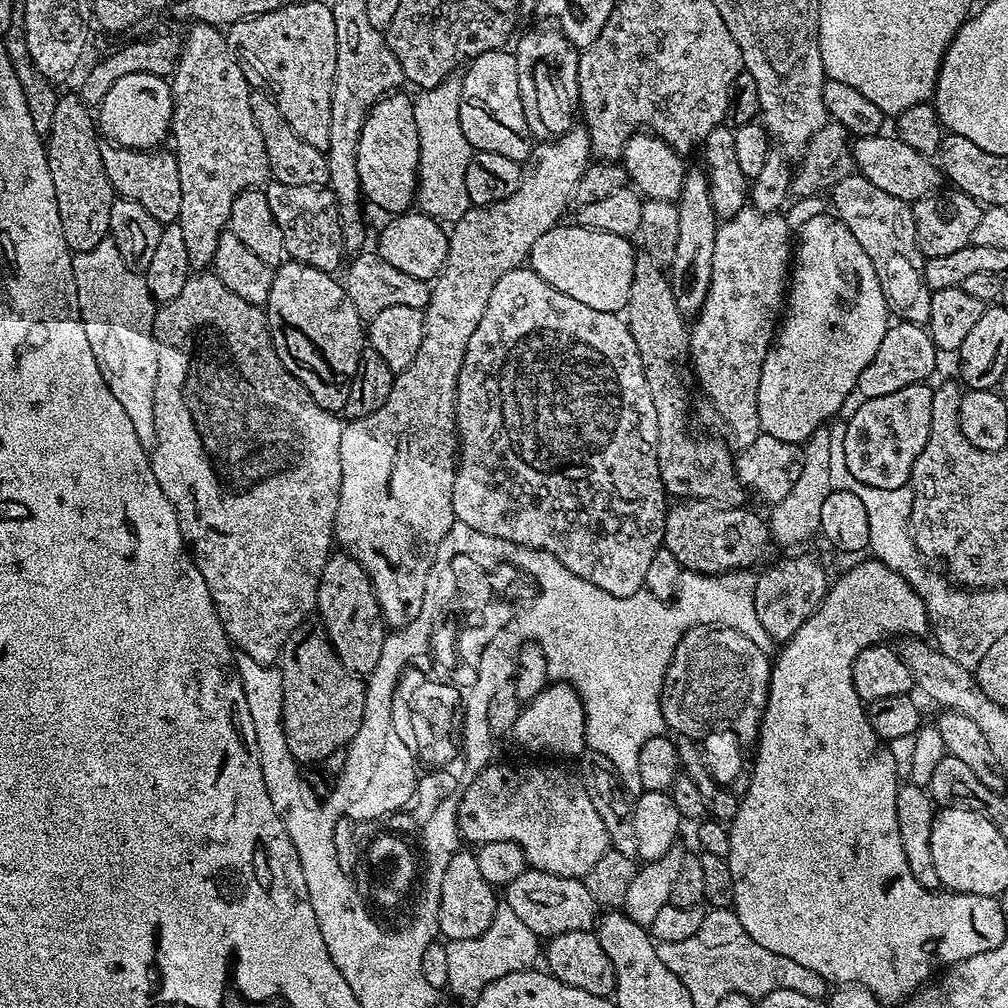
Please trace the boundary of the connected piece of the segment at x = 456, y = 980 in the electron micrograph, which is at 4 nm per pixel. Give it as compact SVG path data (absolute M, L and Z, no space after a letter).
M500 902L496 905L494 922L490 922L490 926L486 926L486 930L478 934L478 938L450 940L444 944L444 949L448 973L450 973L447 991L451 999L461 1005L472 1006L482 994L482 990L490 986L490 982L498 978L506 978L506 974L531 969L535 965L532 963L535 962L536 955L538 957L541 955L542 940L534 934L534 930L530 930L530 926L525 926L521 922L518 914L510 910L507 902Z

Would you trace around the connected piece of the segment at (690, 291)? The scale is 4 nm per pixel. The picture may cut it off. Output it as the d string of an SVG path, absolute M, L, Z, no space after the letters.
M700 166L689 167L684 174L683 188L678 201L678 246L674 249L674 262L670 265L674 298L685 317L695 317L708 297L717 231L718 217L714 210L714 202L711 201L708 173Z

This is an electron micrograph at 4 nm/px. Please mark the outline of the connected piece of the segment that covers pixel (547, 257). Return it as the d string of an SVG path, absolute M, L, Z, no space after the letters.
M568 223L546 230L546 234L534 242L530 266L543 280L550 282L554 290L570 294L570 298L577 302L586 302L586 306L593 310L623 313L630 298L630 282L634 282L637 249L632 248L633 241L627 236L606 234Z

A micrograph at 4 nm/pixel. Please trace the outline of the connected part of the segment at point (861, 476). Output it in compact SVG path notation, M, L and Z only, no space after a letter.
M927 383L911 384L894 394L860 402L847 417L846 470L858 482L882 490L898 490L912 479L912 467L926 446L930 434L930 402L932 388Z

